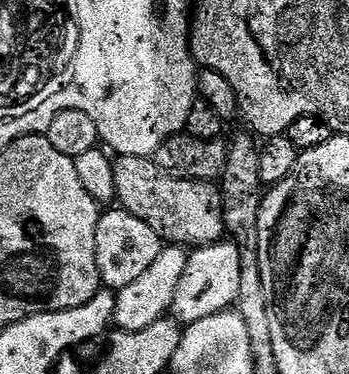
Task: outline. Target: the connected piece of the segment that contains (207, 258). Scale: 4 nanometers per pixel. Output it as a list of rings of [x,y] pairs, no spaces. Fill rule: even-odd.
[[[222,238],[215,244],[194,247],[187,258],[187,268],[179,278],[179,286],[169,307],[172,319],[182,326],[211,318],[211,314],[228,312],[239,298],[239,282],[243,275],[241,248],[232,239]]]

